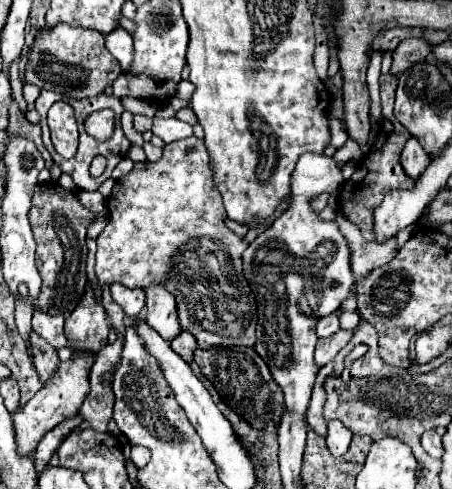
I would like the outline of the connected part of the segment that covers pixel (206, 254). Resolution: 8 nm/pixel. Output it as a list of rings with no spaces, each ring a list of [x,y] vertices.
[[[191,136],[191,138],[185,138],[185,140],[179,140],[179,142],[173,142],[173,144],[167,144],[163,148],[163,156],[161,160],[157,162],[139,162],[133,166],[133,170],[129,174],[125,174],[123,178],[117,180],[117,184],[113,186],[113,192],[111,196],[107,198],[107,210],[109,210],[109,224],[105,226],[105,230],[99,234],[97,238],[97,262],[95,262],[95,274],[97,274],[97,280],[99,284],[103,286],[105,282],[107,284],[113,284],[113,282],[121,282],[123,286],[127,288],[147,288],[147,286],[153,286],[153,284],[161,284],[165,286],[173,296],[175,296],[175,302],[177,302],[177,314],[179,314],[179,324],[181,324],[181,330],[185,332],[191,332],[195,338],[197,338],[197,344],[199,348],[203,350],[209,350],[213,346],[253,346],[255,344],[255,326],[257,326],[257,302],[253,298],[253,292],[249,288],[249,282],[245,280],[243,276],[243,262],[241,262],[241,254],[243,250],[249,246],[241,236],[237,236],[235,232],[231,232],[227,226],[225,226],[225,208],[223,208],[223,202],[221,202],[221,194],[219,190],[215,188],[213,184],[213,170],[209,166],[209,154],[207,154],[207,146],[203,140]]]

